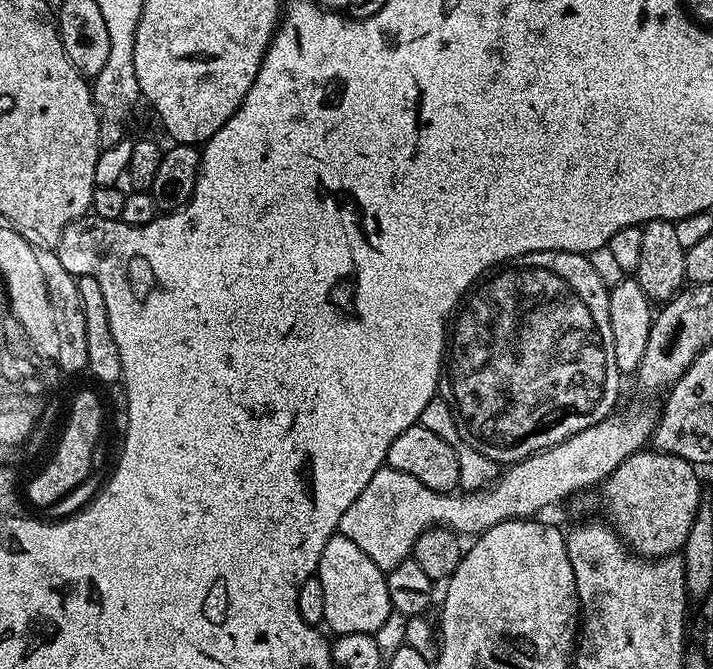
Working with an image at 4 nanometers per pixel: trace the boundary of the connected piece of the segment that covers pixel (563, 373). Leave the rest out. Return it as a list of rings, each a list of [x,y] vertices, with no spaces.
[[[531,252],[515,256],[513,260],[495,264],[468,287],[468,293],[456,305],[456,311],[446,333],[444,363],[438,385],[438,395],[450,406],[462,442],[478,450],[478,454],[486,454],[486,458],[496,461],[497,465],[507,466],[515,464],[518,460],[525,460],[536,452],[545,452],[550,446],[613,415],[617,407],[616,399],[620,396],[622,374],[614,362],[614,338],[610,335],[608,289],[609,285],[604,284],[602,278],[598,278],[598,273],[594,271],[591,259],[582,252]]]

